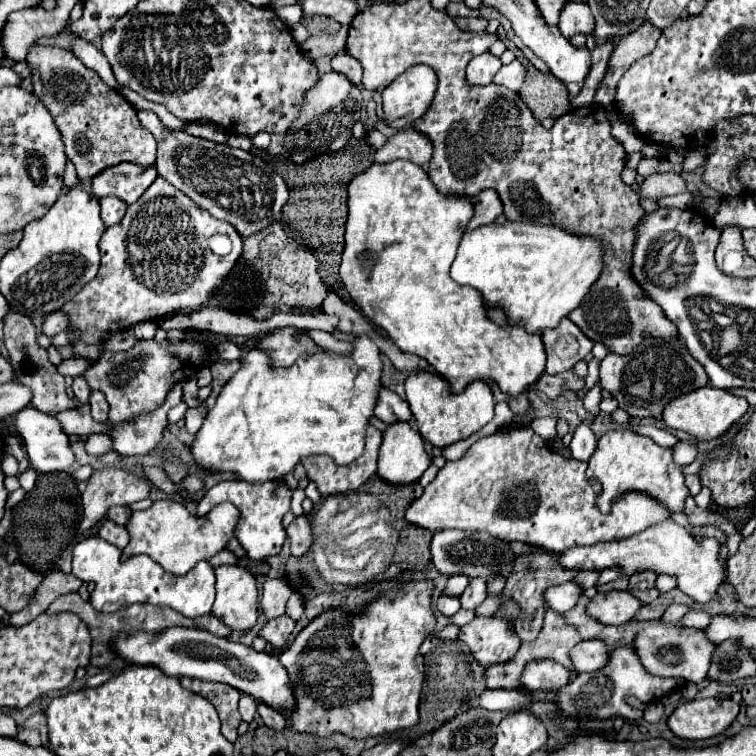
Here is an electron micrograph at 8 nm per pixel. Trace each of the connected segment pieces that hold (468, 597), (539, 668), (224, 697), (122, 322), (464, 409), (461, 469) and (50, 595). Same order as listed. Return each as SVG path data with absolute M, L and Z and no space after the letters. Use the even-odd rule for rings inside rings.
M471 580L459 600L461 600L461 608L475 610L485 598L487 598L487 586L485 586L485 582L483 580Z
M535 660L535 662L527 664L527 668L521 676L521 684L523 684L523 688L527 688L531 692L541 690L541 688L559 690L569 682L569 676L571 676L571 670L559 662Z
M179 678L181 686L195 692L195 694L201 694L205 696L219 712L219 718L221 718L221 732L223 736L229 740L229 742L235 742L237 740L237 726L241 722L241 716L239 716L239 710L237 710L237 702L241 698L241 692L227 686L227 684L217 684L217 682L205 682L205 680L197 680L197 678Z
M157 176L145 194L135 204L129 204L125 218L117 226L109 226L101 236L101 268L95 280L59 308L69 316L67 332L73 332L73 356L93 362L103 354L107 336L121 334L139 322L163 318L175 310L203 306L239 260L241 246L243 240L231 224L215 220L187 194ZM217 232L233 240L233 250L227 256L217 256L207 246L207 238Z
M411 372L405 380L405 394L421 436L437 448L447 448L479 432L493 418L493 394L489 384L477 380L461 394L451 394L449 384L435 372Z
M503 428L503 432L495 432L477 440L467 454L457 462L447 462L445 468L439 470L437 478L425 488L421 498L415 498L405 512L405 520L413 526L437 532L445 528L457 530L485 530L491 536L513 542L527 542L533 546L541 546L553 552L565 552L573 546L589 546L597 542L613 542L623 540L633 534L643 532L651 524L659 520L671 518L665 508L659 508L653 498L647 498L641 492L629 492L619 496L613 504L611 514L601 514L595 508L595 496L599 496L599 484L591 484L585 476L587 462L579 462L575 458L565 458L561 454L545 448L543 440L529 428Z
M59 570L47 574L43 578L43 582L39 584L39 588L35 590L29 606L25 606L23 610L15 612L9 616L9 626L23 626L27 622L31 622L33 618L37 618L39 614L45 612L45 608L55 602L59 596L63 594L71 594L71 592L77 592L81 588L81 580L75 578L73 574L63 574Z

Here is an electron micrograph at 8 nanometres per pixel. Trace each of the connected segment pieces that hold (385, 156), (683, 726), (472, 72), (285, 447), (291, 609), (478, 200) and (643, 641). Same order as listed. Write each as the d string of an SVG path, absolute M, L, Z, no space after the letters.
M407 128L407 130L399 130L395 136L387 140L383 148L375 152L375 162L385 164L401 158L417 166L425 166L429 164L431 156L433 156L433 144L425 136L421 136L421 132Z
M703 698L679 704L667 718L669 730L683 740L705 740L721 734L739 714L731 698Z
M489 52L479 54L467 66L467 82L471 86L487 86L493 82L493 76L499 68L501 68L501 62L497 56Z
M355 336L353 338L353 350L351 354L337 354L337 352L331 352L331 350L321 350L321 352L315 352L315 354L305 354L301 356L293 366L289 368L273 368L269 362L267 362L267 354L261 352L261 350L251 350L245 358L241 358L241 368L235 372L235 376L223 386L215 406L209 410L201 430L195 434L195 440L191 444L191 458L195 464L203 464L203 466L209 466L209 468L215 468L217 472L233 472L237 474L241 480L245 482L267 482L267 480L275 480L279 476L285 476L289 474L295 464L303 458L303 456L313 456L313 454L327 454L335 460L335 464L339 466L347 466L351 464L353 460L357 460L361 454L363 454L363 448L365 448L365 432L367 432L367 426L371 422L371 418L375 416L373 414L373 408L379 400L379 390L383 386L381 382L381 372L383 372L383 360L381 360L381 352L379 348L375 346L375 342L369 338L369 336Z
M297 592L289 598L289 602L287 602L287 612L285 612L285 614L291 614L295 622L301 618L301 614L303 614L303 600L301 600L301 596L299 596Z
M483 190L473 198L473 218L467 224L467 230L475 230L483 224L493 224L495 218L503 214L503 204L495 190Z
M663 622L639 630L631 646L649 674L683 678L689 682L705 680L711 656L715 652L715 646L703 634L699 634L697 628L687 628L681 624L663 624Z

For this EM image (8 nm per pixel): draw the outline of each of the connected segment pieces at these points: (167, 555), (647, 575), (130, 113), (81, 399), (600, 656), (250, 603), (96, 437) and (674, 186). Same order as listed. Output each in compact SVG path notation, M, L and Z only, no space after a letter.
M155 500L151 508L141 512L131 512L127 520L127 532L129 532L129 544L123 548L123 560L135 554L147 554L157 564L165 568L165 572L185 576L197 562L209 560L219 550L225 548L229 538L235 532L235 524L239 520L237 508L233 504L219 504L215 506L207 516L197 518L187 512L187 508L181 502L175 500Z
M637 572L635 578L629 578L629 592L641 602L641 604L651 604L659 592L655 588L655 572Z
M35 44L35 48L31 48L31 52L27 54L27 62L33 70L33 88L35 88L33 94L47 106L47 110L55 118L55 124L65 142L67 158L75 164L81 180L91 180L105 168L113 164L121 164L121 162L131 162L141 168L155 166L157 140L153 138L149 130L145 130L139 124L137 110L119 92L111 92L111 88L107 88L99 80L99 76L95 76L95 72L91 72L91 68L87 68L71 50Z
M77 376L77 378L73 380L73 392L75 392L75 400L77 400L79 404L87 404L87 402L89 402L91 390L89 390L87 382L83 382L83 376Z
M585 640L571 648L569 658L577 672L595 672L607 664L607 646L601 640Z
M241 566L215 568L217 598L211 614L233 630L249 630L257 622L259 592L255 576Z
M91 434L85 442L85 450L89 456L103 456L111 450L111 438L107 434Z
M665 172L665 174L651 174L645 178L645 182L639 186L641 198L659 200L665 196L673 196L679 192L685 192L685 180L677 172Z

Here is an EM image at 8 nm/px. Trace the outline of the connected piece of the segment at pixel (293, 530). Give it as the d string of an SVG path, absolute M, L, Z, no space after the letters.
M297 516L289 524L289 528L287 528L287 536L291 540L291 554L293 556L307 554L307 550L311 548L311 542L313 542L311 528L309 528L309 520L305 516Z

